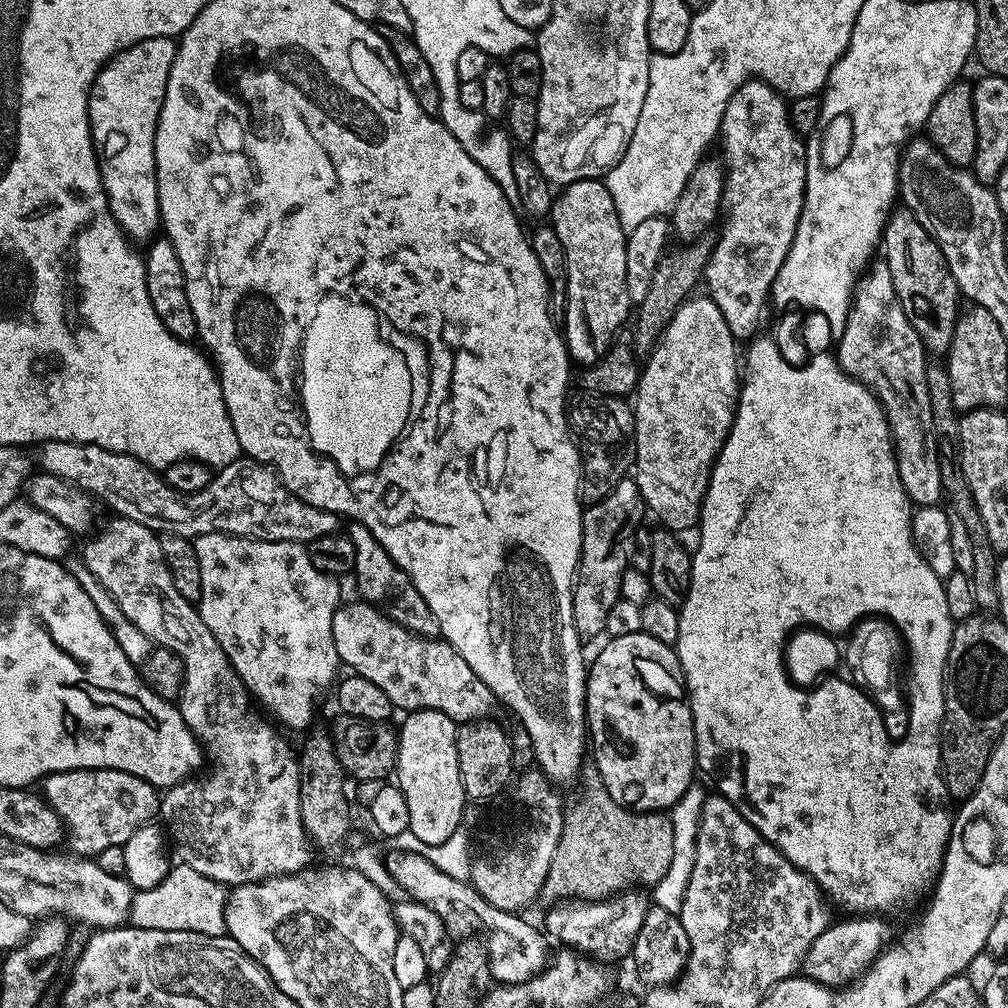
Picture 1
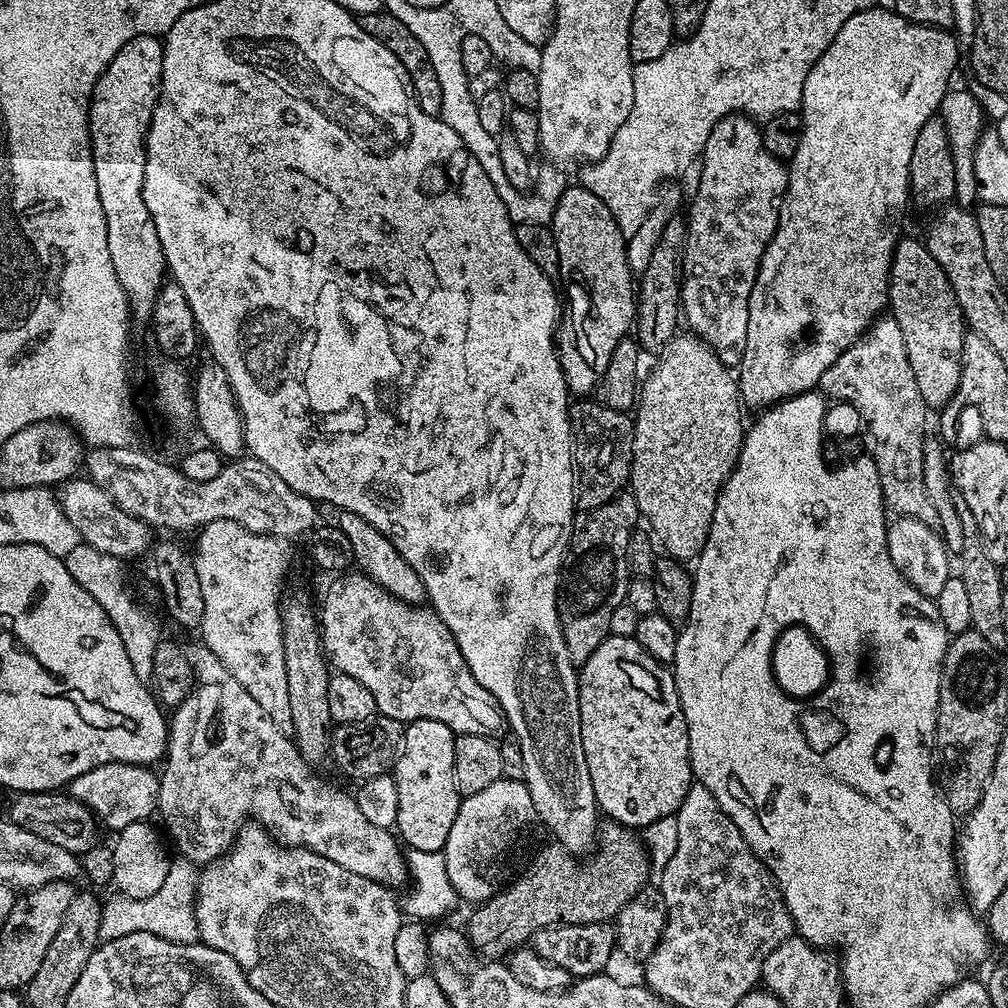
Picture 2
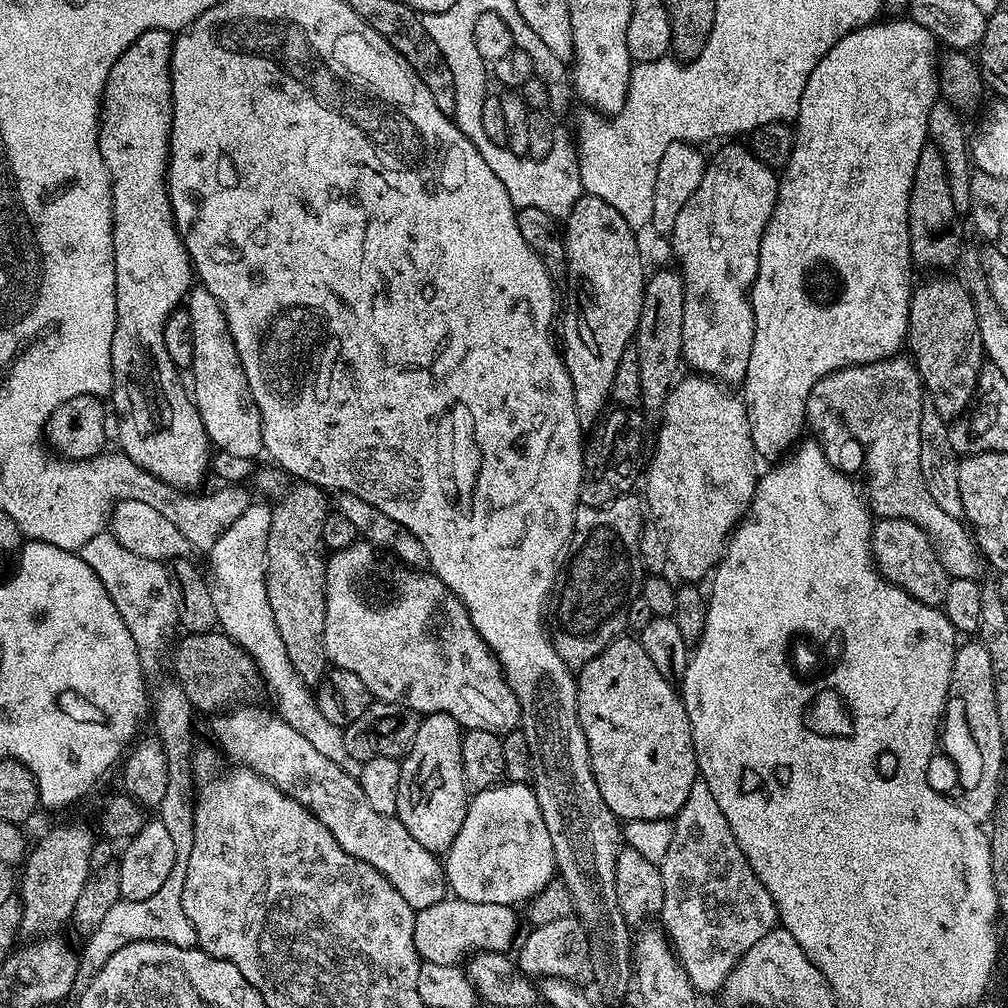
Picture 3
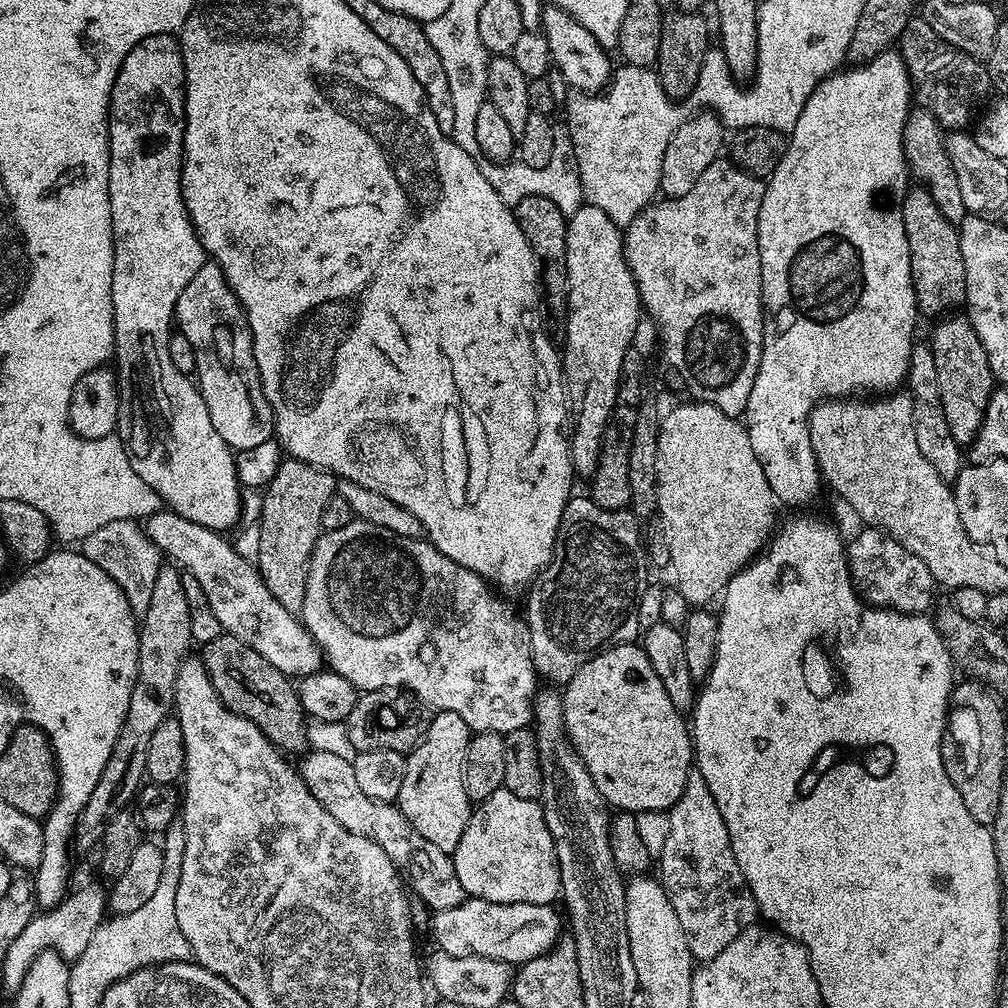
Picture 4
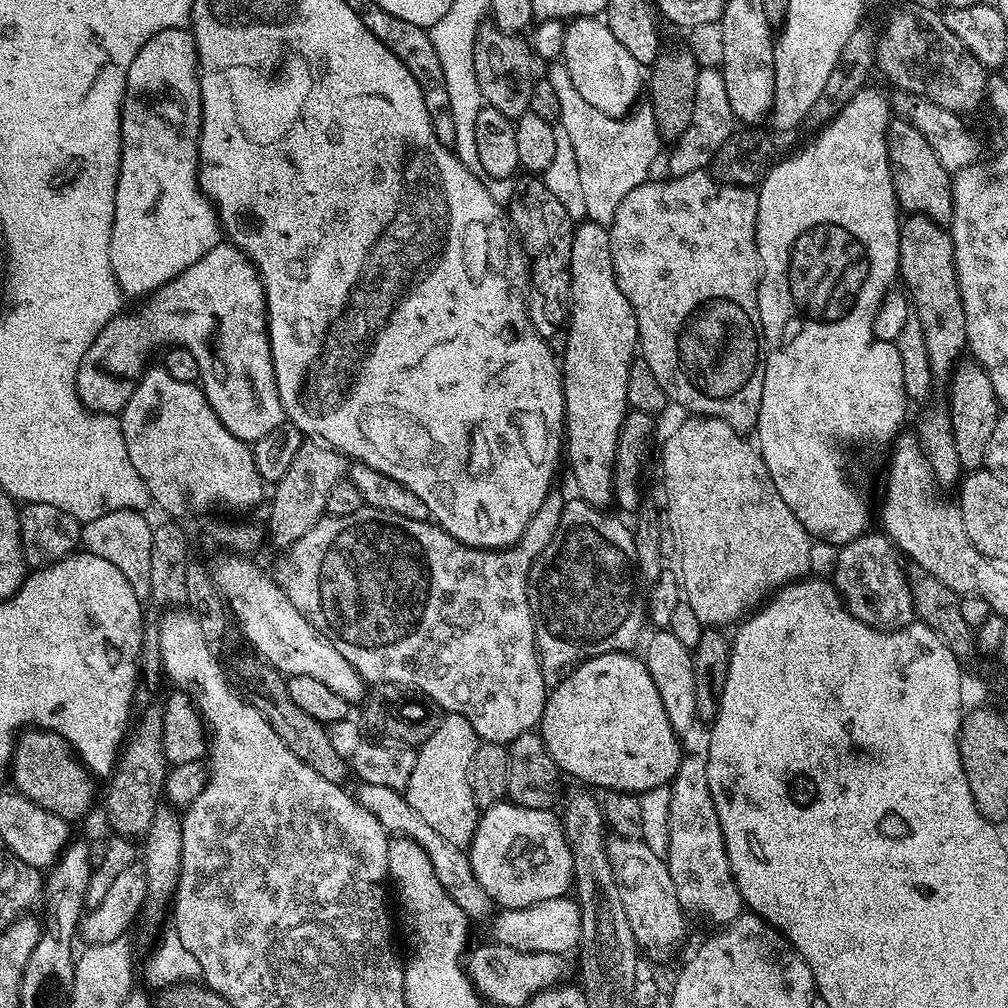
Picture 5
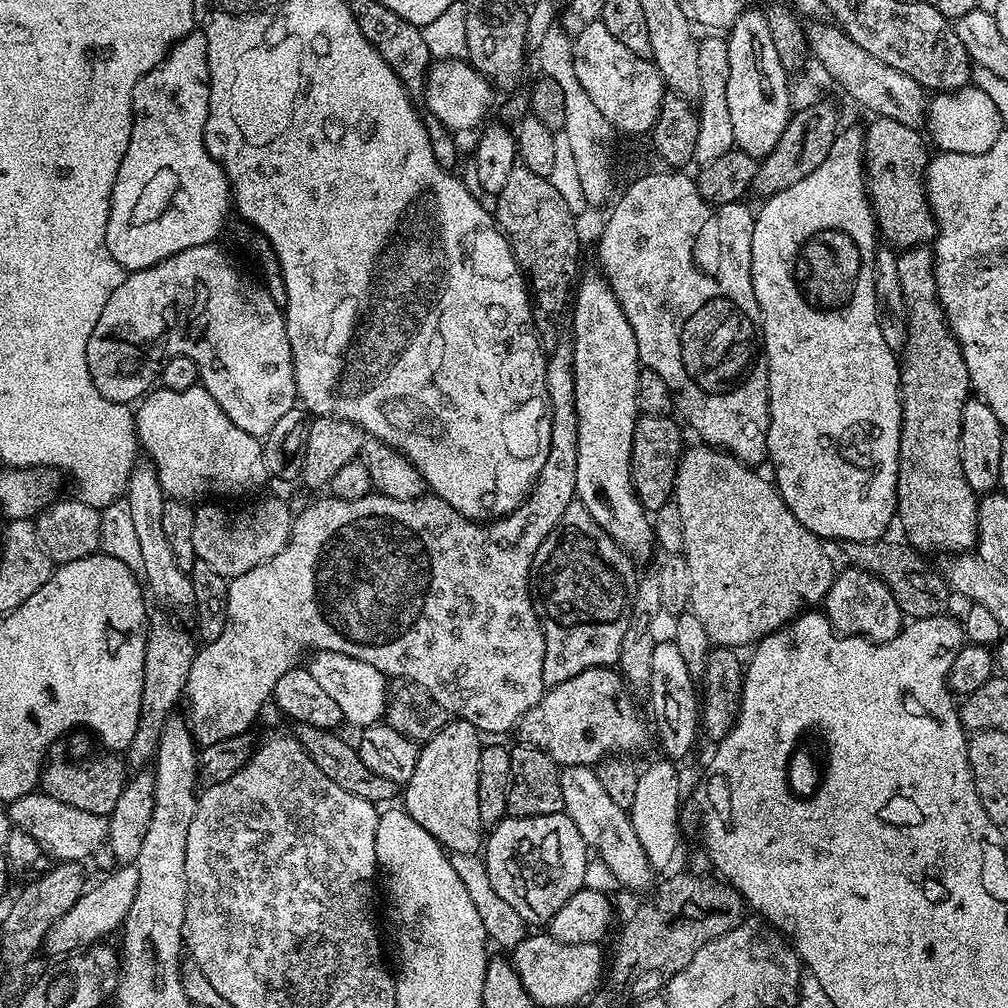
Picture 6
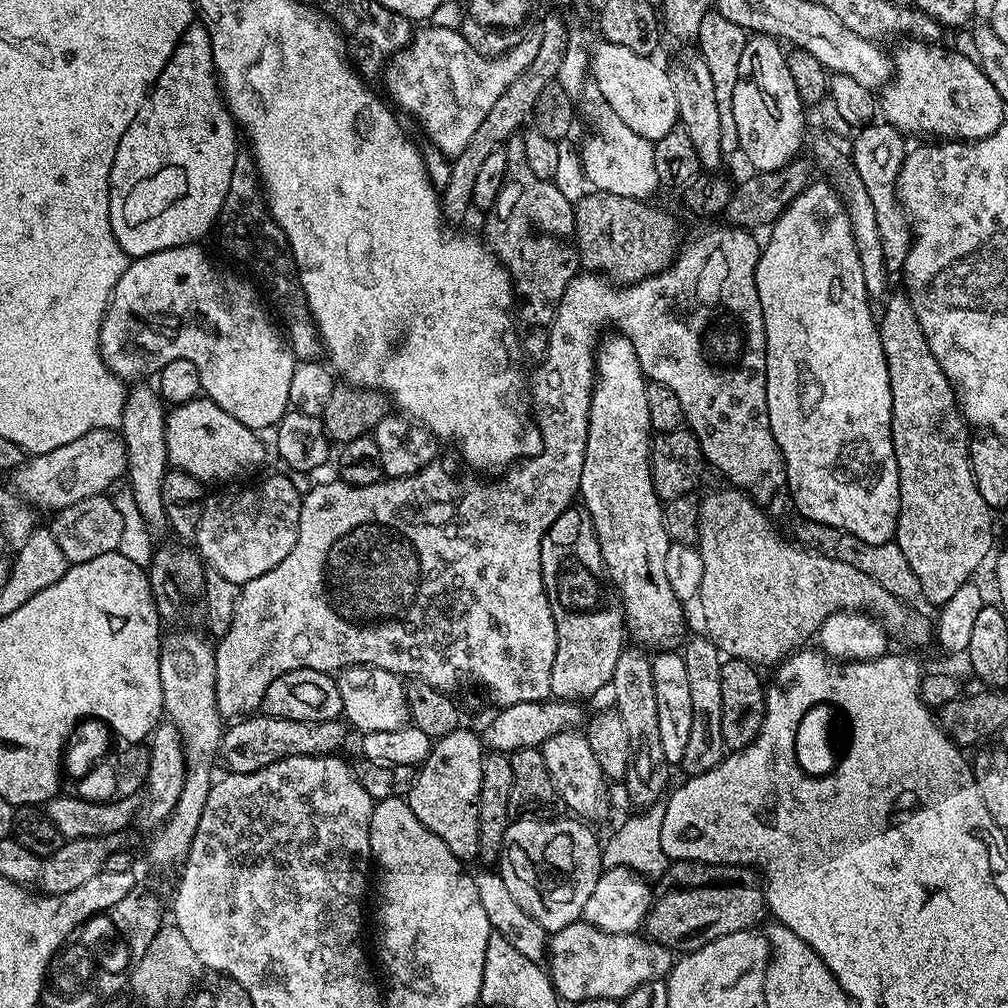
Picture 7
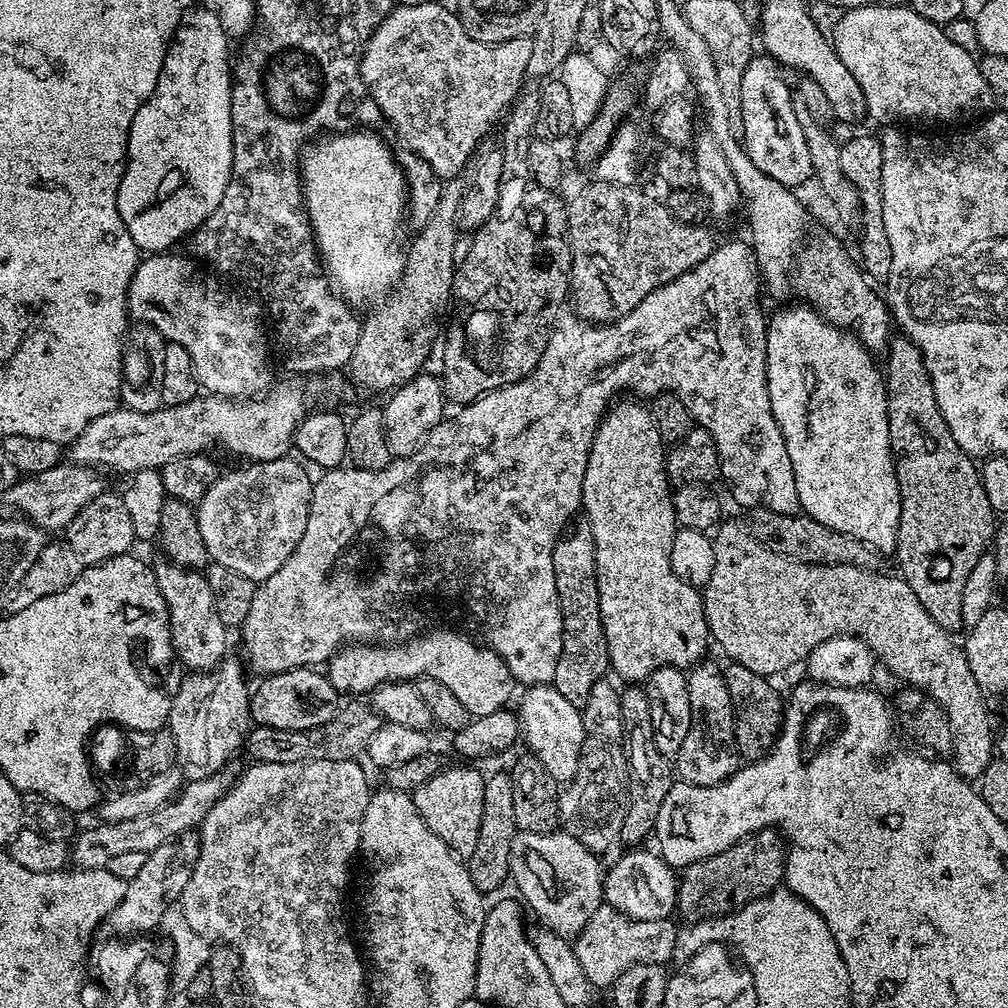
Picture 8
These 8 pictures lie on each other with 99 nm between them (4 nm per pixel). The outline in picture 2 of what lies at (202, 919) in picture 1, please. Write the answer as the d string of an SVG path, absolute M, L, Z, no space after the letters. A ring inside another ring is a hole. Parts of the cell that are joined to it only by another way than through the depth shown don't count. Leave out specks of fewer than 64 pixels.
M176 858L173 859L170 874L166 874L166 882L162 882L162 890L158 890L158 894L150 894L150 898L130 898L112 894L109 900L103 901L101 941L126 938L126 934L149 932L170 942L197 943L200 940L200 926L196 921L197 879L197 865L185 858Z

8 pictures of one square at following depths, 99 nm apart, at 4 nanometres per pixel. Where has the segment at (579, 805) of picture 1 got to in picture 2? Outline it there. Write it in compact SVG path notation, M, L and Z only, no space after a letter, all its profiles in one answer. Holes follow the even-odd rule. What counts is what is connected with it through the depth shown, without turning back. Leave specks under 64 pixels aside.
M601 823L598 843L587 858L577 858L555 842L549 844L525 876L518 877L505 892L497 891L495 896L473 907L476 909L466 925L467 937L473 945L492 948L499 940L509 940L516 946L527 941L530 933L554 924L611 921L649 883L648 871L654 868L643 839L625 824Z

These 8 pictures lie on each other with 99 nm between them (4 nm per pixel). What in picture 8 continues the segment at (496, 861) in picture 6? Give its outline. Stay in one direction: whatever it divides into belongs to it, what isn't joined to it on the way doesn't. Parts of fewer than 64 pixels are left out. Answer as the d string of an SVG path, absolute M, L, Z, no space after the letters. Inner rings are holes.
M563 830L555 832L522 832L517 831L515 838L510 842L510 880L520 891L519 899L540 919L539 923L554 934L565 938L579 936L581 930L594 918L594 910L605 903L604 878L605 865L600 865L601 857L595 852L586 850L578 838Z

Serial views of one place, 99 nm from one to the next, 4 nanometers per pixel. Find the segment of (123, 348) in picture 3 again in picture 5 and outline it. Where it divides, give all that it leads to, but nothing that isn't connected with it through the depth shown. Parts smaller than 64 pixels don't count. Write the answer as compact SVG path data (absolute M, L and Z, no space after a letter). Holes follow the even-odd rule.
M187 27L158 30L134 54L120 111L120 173L110 266L125 297L147 298L221 243L220 217L200 191L200 63ZM163 366L149 367L144 375L136 381L134 394L130 394L126 406L118 413L118 419L126 442L126 454L130 454L130 462L134 462L134 470L142 478L142 482L146 482L151 503L153 505L157 504L162 511L169 512L172 515L169 517L204 516L207 512L244 512L247 508L254 507L263 498L266 485L263 478L258 474L258 468L254 466L249 441L239 440L237 436L230 434L230 430L226 430L226 426L222 426L218 414L214 414L210 402L204 397L204 389L199 383L174 382L174 378L170 378L170 374L166 374Z

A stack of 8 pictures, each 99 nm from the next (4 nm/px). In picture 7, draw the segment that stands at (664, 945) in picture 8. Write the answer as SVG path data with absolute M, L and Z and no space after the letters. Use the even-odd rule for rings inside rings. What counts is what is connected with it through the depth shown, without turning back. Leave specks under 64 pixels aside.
M577 922L551 933L547 959L552 960L550 977L557 997L580 1005L590 998L623 1001L639 984L664 980L674 963L673 953L655 940L640 934L610 934L587 922Z

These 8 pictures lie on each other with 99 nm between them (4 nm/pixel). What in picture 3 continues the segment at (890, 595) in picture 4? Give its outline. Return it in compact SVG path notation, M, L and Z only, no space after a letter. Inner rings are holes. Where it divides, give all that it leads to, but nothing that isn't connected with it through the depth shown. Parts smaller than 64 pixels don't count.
M902 518L877 519L872 526L872 562L880 575L906 590L906 594L918 598L918 602L943 605L950 579L948 571L942 566L928 536L914 522Z

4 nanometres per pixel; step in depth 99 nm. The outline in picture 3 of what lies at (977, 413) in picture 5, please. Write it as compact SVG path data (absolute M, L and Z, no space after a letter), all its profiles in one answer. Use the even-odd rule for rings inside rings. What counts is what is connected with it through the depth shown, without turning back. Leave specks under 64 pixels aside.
M940 274L937 280L924 280L915 285L912 289L912 297L910 298L910 310L908 311L908 338L906 341L907 351L910 353L911 359L914 361L917 370L920 371L920 383L926 389L927 399L934 406L934 410L945 422L952 422L955 416L960 416L968 408L968 403L973 403L976 396L976 383L978 382L978 374L980 373L980 367L986 362L984 355L984 343L980 337L980 331L978 330L978 318L976 317L976 306L972 298L972 293L968 291L967 287L959 279L947 280L947 275Z

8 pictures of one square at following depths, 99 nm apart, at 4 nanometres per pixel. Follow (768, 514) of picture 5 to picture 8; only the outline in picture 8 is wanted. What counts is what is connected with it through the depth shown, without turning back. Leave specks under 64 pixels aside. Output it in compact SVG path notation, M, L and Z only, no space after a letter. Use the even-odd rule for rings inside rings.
M721 523L715 529L712 545L714 546L714 574L710 574L710 582L705 584L702 589L704 598L704 613L706 614L706 622L711 639L725 652L727 658L733 664L741 664L746 666L746 670L754 670L754 674L776 678L779 672L784 672L787 668L792 668L796 663L807 661L809 654L814 650L814 646L818 646L822 642L826 642L826 638L834 638L835 636L856 636L862 642L866 642L866 646L870 646L870 650L876 656L877 661L881 665L884 664L897 676L898 681L905 685L918 687L923 691L927 699L936 701L946 710L946 714L950 718L950 726L954 737L954 764L961 776L965 778L979 778L986 770L988 763L994 759L994 728L992 732L992 724L988 721L988 708L986 698L982 694L982 690L978 690L978 682L974 682L974 674L970 674L970 666L966 662L966 654L963 647L959 643L955 644L953 637L942 626L938 626L938 622L934 622L934 618L930 618L930 614L926 614L926 610L922 606L922 602L918 602L918 594L914 594L914 590L910 590L910 586L899 575L887 576L884 570L873 570L870 568L859 568L858 566L830 566L829 564L803 564L797 560L786 558L782 554L778 554L774 550L770 550L766 546L762 546L762 542L747 527L739 528L736 524Z

